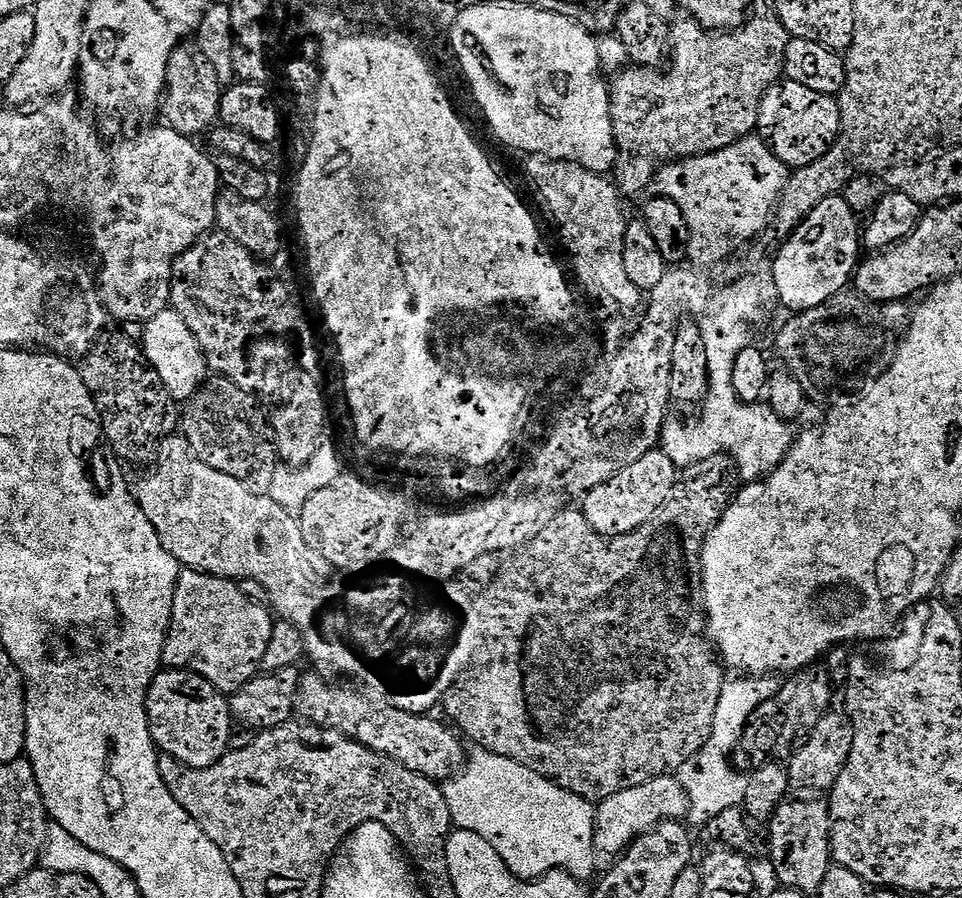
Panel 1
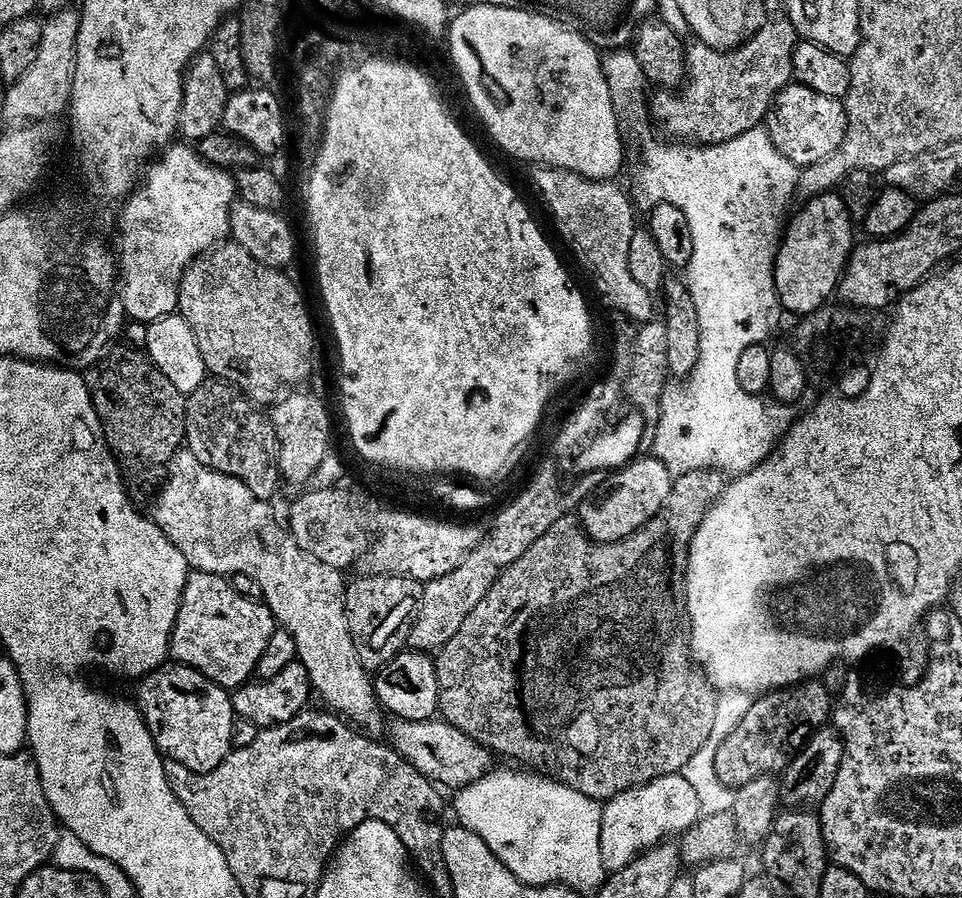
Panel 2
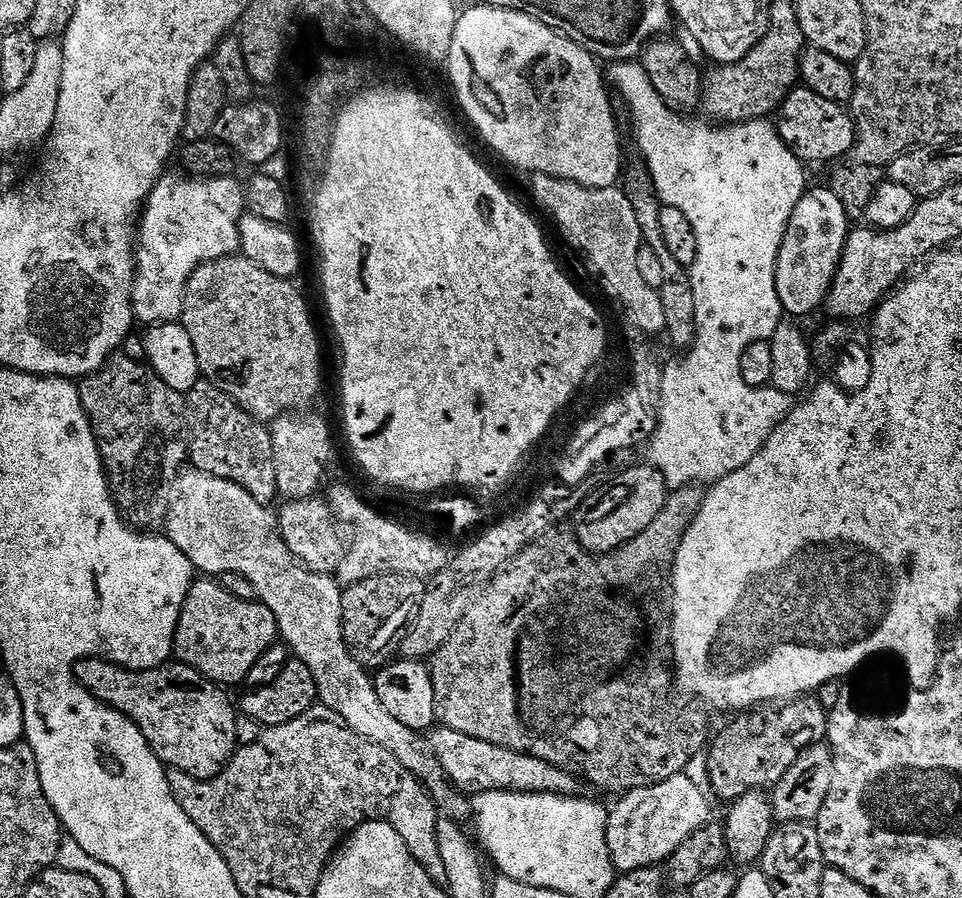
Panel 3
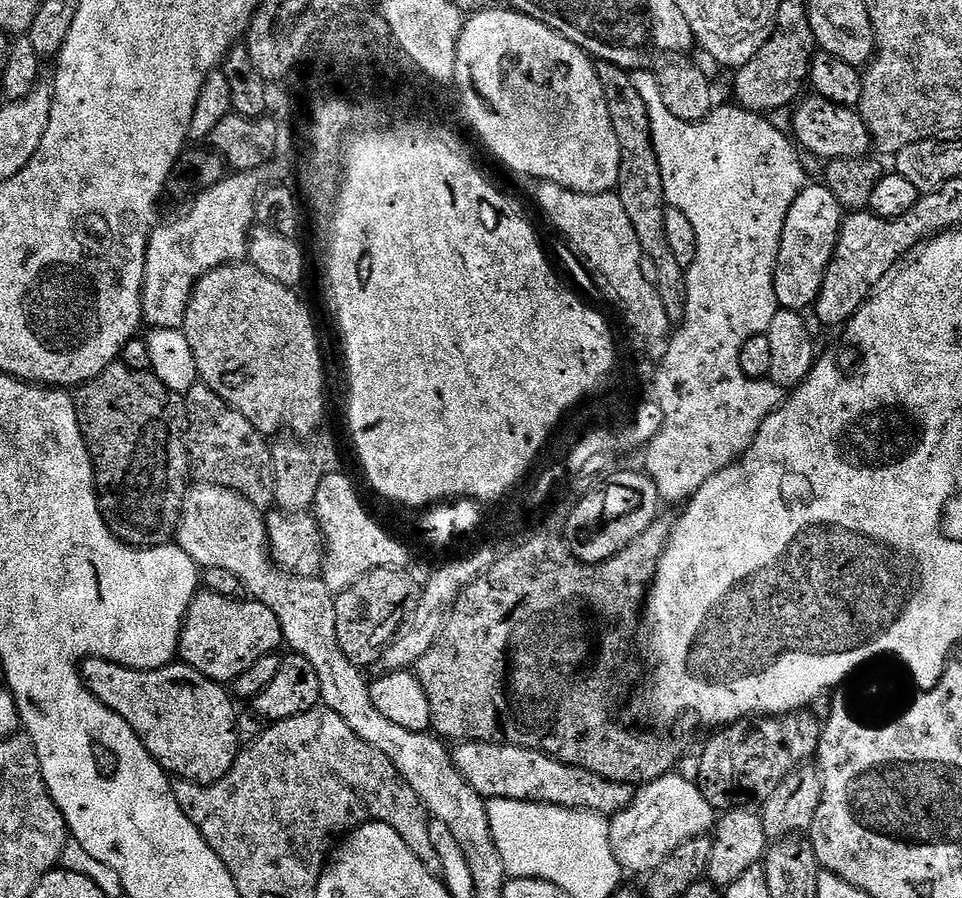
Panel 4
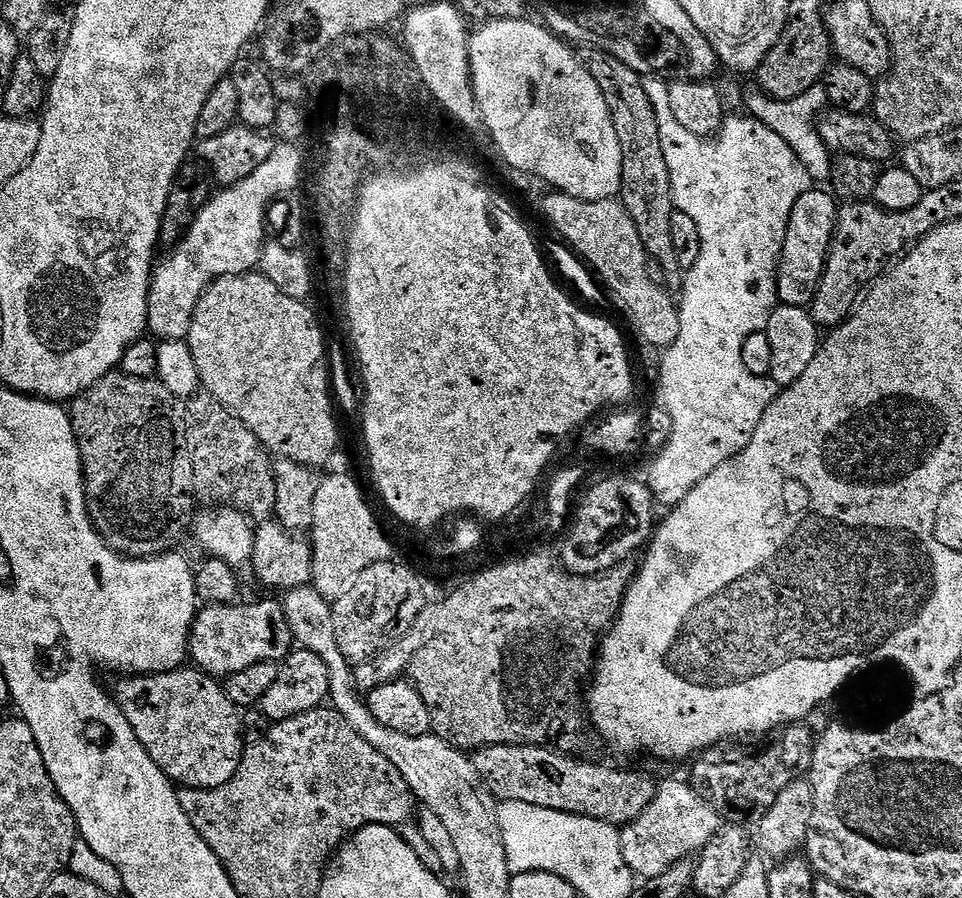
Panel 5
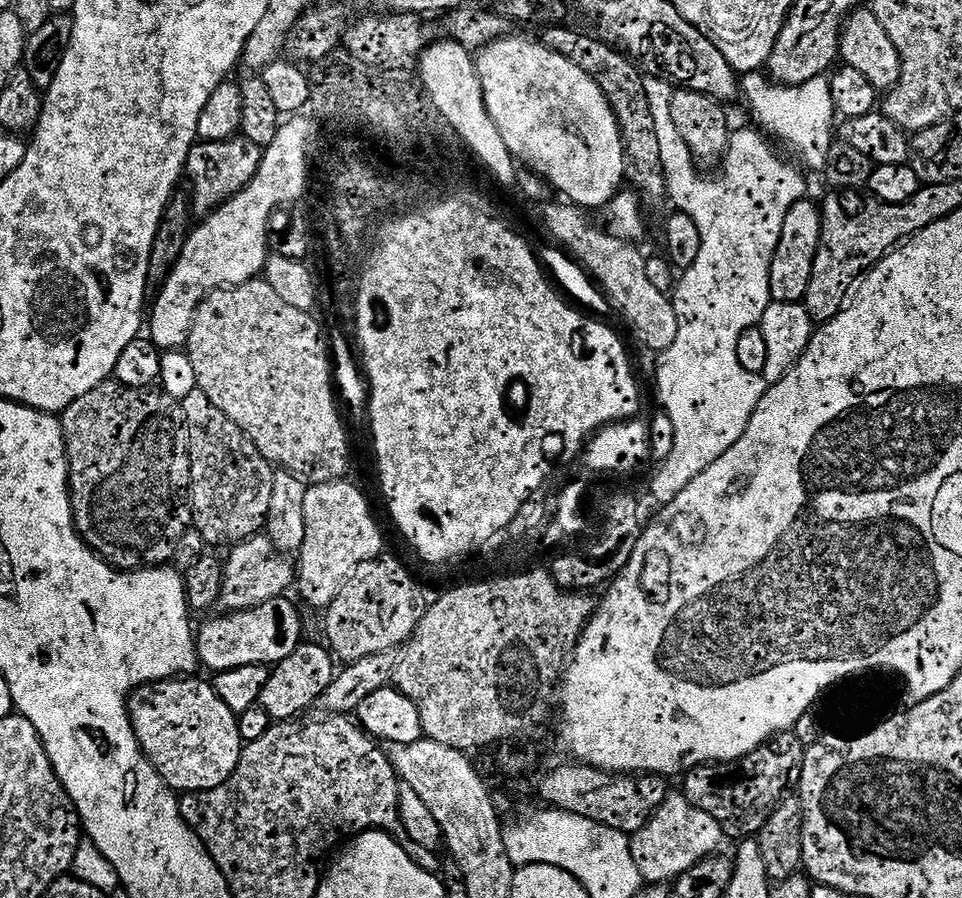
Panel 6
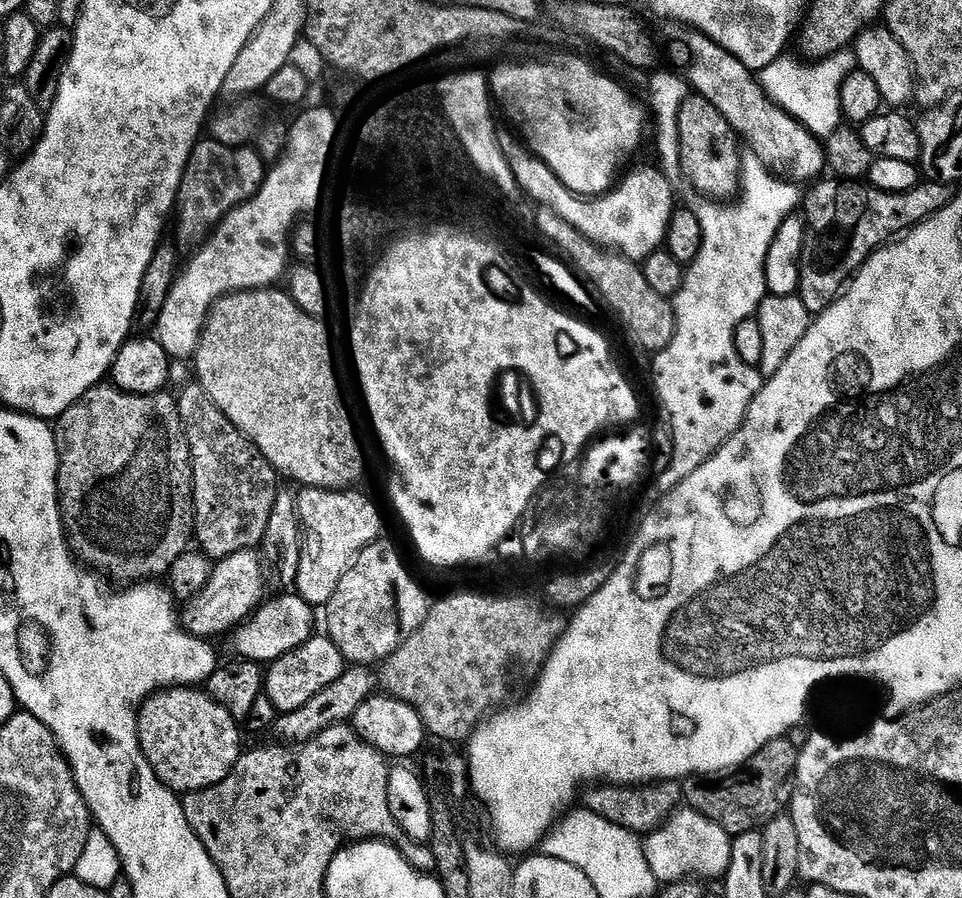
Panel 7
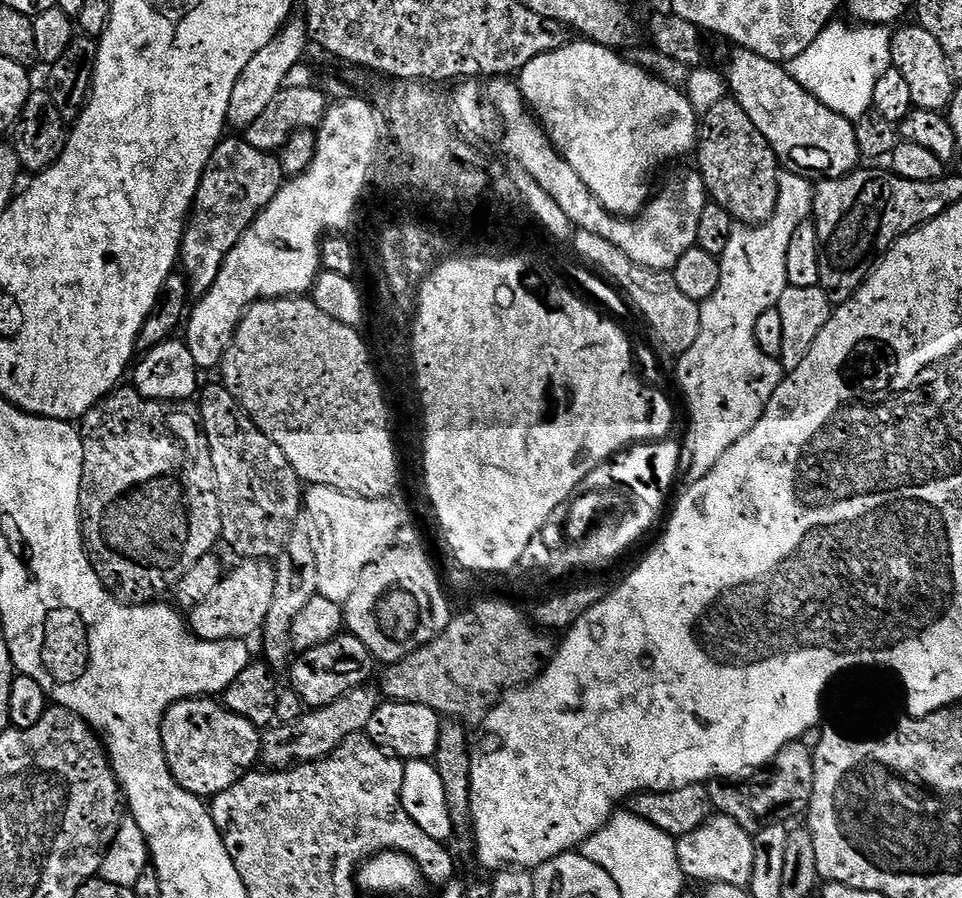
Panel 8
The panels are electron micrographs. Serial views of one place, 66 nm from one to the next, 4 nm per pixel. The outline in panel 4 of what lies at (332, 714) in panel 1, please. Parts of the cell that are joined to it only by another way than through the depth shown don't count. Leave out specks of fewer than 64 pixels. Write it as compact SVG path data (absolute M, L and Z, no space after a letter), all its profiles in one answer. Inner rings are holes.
M466 740L457 743L450 755L458 774L485 801L521 800L535 804L553 804L583 812L596 812L602 817L611 818L627 810L634 795L631 784L598 778L598 774L590 774L590 770L563 764L545 752L535 752L513 744Z

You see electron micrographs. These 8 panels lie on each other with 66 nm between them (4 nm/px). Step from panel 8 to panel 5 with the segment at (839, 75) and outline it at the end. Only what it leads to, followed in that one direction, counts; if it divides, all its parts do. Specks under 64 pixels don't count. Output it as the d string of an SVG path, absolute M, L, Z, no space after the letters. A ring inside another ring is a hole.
M820 86L804 92L795 100L773 100L759 90L749 91L746 96L747 111L766 126L770 126L770 130L774 130L774 134L778 134L778 138L782 138L782 142L786 142L790 150L794 150L794 154L798 154L802 166L806 166L809 177L813 181L821 182L827 181L833 159L830 150L822 142L816 121L825 104L824 90Z

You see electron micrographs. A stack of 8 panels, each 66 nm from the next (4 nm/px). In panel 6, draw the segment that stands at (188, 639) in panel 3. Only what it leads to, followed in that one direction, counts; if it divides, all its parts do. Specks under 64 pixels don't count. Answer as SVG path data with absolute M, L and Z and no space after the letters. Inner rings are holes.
M288 598L270 600L256 608L229 612L224 618L225 632L216 632L215 622L208 620L195 633L199 663L204 668L214 668L217 673L251 664L275 666L283 662L302 642L300 616Z

